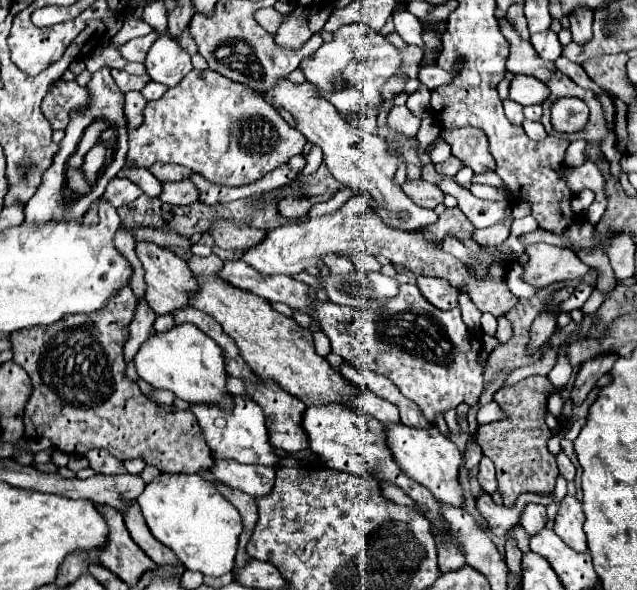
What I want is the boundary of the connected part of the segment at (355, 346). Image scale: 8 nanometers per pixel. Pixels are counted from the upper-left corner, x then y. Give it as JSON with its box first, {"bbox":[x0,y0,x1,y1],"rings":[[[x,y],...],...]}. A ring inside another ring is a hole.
{"bbox":[220,261,486,423],"rings":[[[226,261],[220,273],[230,285],[248,289],[270,303],[284,303],[294,311],[302,311],[316,321],[330,339],[332,351],[358,369],[372,369],[388,377],[408,399],[412,399],[424,417],[436,423],[436,417],[448,409],[468,403],[476,407],[482,393],[486,365],[482,359],[482,343],[470,333],[460,317],[460,309],[442,311],[418,291],[416,285],[400,285],[400,295],[386,299],[378,309],[352,309],[332,301],[310,297],[310,287],[290,275],[264,275],[244,261]]]}

